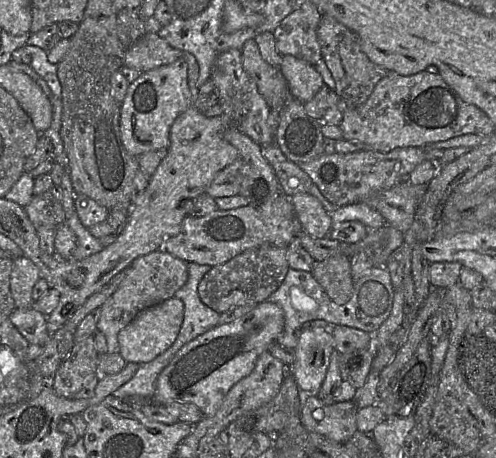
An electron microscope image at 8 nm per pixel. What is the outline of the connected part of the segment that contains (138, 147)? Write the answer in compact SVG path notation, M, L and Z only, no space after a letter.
M180 58L171 64L141 73L140 77L129 85L120 106L121 140L129 154L138 157L145 152L168 149L173 122L190 106L187 77L187 63Z

